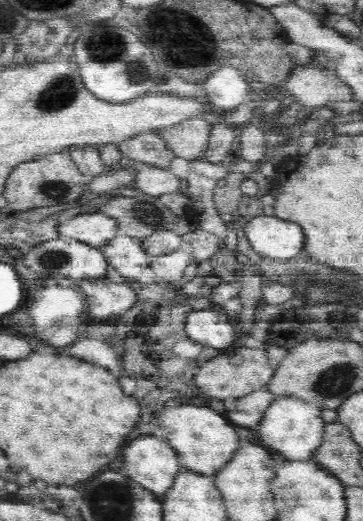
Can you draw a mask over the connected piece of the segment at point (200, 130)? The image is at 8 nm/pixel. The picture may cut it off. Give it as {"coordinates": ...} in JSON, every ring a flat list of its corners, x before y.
{"coordinates":[[192,117,168,129,162,129,160,136,176,157,188,160,202,160,209,149,210,124,202,118]]}

